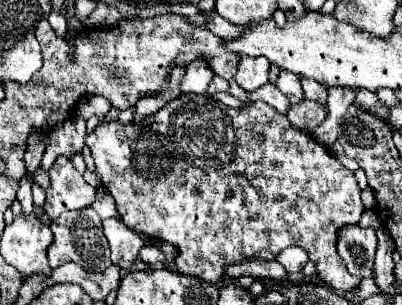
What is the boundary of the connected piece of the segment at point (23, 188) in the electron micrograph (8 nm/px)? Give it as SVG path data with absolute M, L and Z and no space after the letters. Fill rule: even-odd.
M26 172L26 174L24 174L24 178L22 178L22 182L18 182L18 194L16 194L16 198L20 200L20 204L22 204L22 210L24 210L24 212L32 212L32 210L34 210L30 186L32 186L32 174L30 174L30 172Z

